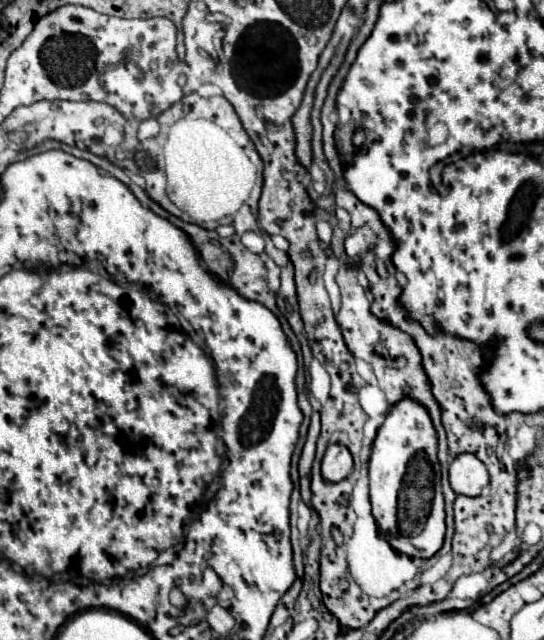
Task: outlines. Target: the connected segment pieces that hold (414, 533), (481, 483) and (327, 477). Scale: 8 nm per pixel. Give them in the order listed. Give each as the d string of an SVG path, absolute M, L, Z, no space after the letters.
M402 399L392 407L374 439L368 477L372 515L392 549L412 559L430 559L444 541L444 497L440 487L440 465L436 457L436 431L432 427L430 415L426 413L426 409L422 409L422 405L410 399Z
M456 457L450 465L450 485L460 495L480 495L488 485L488 473L478 457Z
M328 445L326 455L322 459L322 479L326 483L338 483L346 479L352 471L350 451L342 445Z

